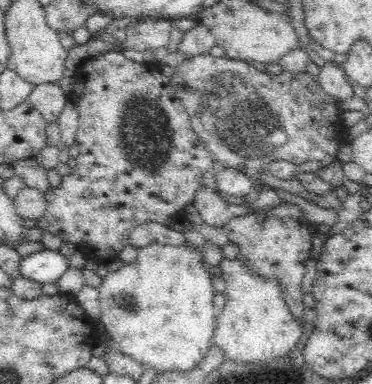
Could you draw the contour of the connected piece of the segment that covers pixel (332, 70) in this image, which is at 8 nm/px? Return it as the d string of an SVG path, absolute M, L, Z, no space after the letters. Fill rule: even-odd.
M325 61L319 68L318 79L326 95L334 96L340 101L352 99L353 90L350 78L346 75L341 61Z

